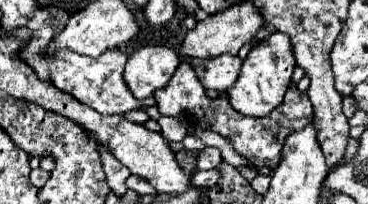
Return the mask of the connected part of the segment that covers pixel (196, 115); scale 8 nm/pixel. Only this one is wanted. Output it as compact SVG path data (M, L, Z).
M181 62L173 80L157 90L157 106L159 106L159 112L165 114L165 116L179 116L179 114L185 114L189 116L189 120L201 128L207 128L207 130L215 130L217 134L225 136L231 140L233 148L245 156L255 168L275 168L281 160L281 146L283 146L283 140L295 132L295 130L301 130L305 128L305 124L311 124L313 122L313 108L309 104L309 98L305 94L301 94L295 84L291 84L289 92L285 94L285 114L283 114L283 106L277 106L269 116L263 116L263 118L249 118L241 112L237 112L229 98L225 94L217 96L215 100L213 98L207 98L203 94L203 86L199 82L199 78L195 76L195 70Z

